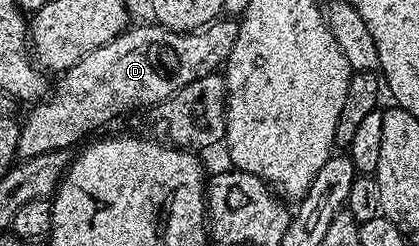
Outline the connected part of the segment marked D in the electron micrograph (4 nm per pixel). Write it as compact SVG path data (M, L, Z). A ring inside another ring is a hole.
M233 19L212 21L204 29L196 29L193 33L176 33L156 23L148 24L134 24L115 39L111 39L111 43L103 43L103 47L95 47L95 51L87 51L87 55L83 55L79 63L75 63L56 78L57 86L54 89L52 86L48 96L36 102L30 108L33 110L21 121L18 158L43 155L56 149L72 150L71 147L76 141L84 142L84 137L92 129L115 120L120 113L125 113L128 109L148 110L156 107L171 95L175 95L175 91L183 91L187 83L195 83L195 79L203 79L203 75L218 72L231 55L231 47L235 47L237 38L237 21Z

